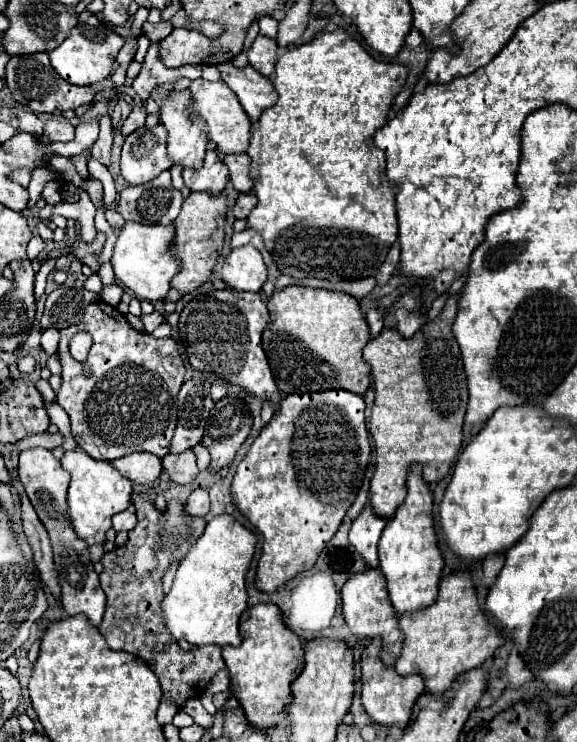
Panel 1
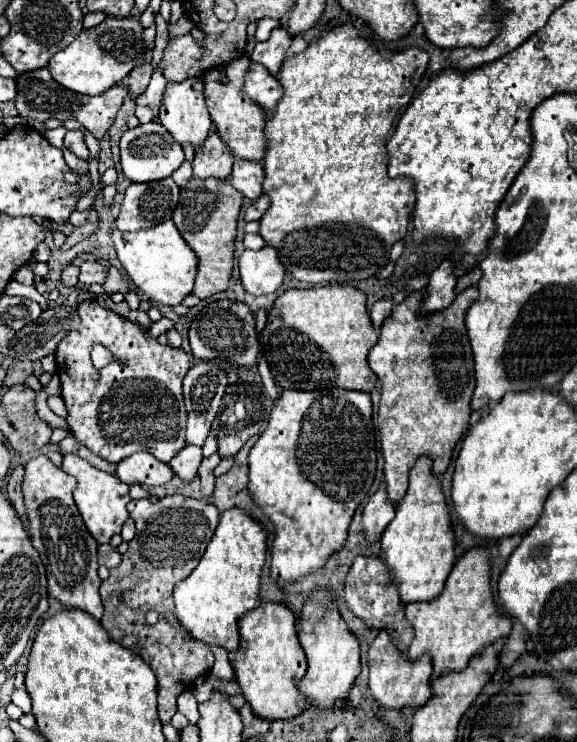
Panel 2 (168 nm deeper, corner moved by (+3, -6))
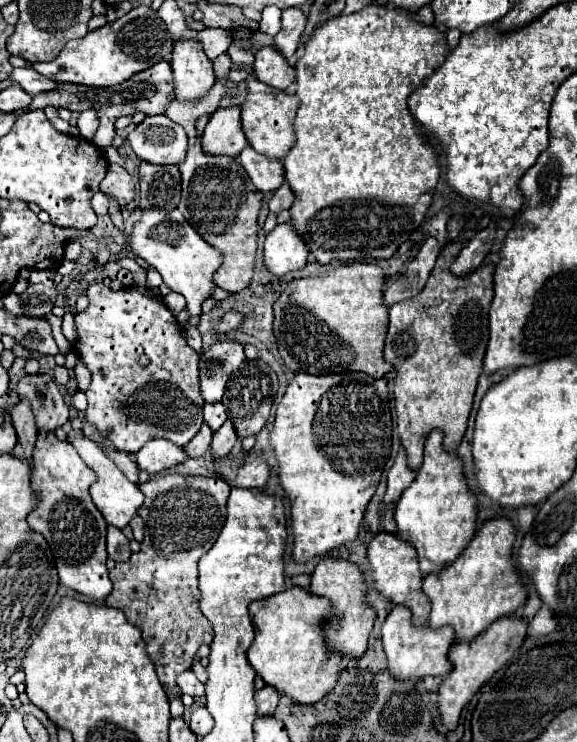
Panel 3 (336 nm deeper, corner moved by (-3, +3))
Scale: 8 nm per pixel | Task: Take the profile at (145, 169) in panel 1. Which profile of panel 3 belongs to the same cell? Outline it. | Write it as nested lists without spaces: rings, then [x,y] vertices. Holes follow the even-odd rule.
[[[165,114],[147,116],[127,140],[141,160],[153,164],[181,164],[187,156],[187,134],[183,126]]]

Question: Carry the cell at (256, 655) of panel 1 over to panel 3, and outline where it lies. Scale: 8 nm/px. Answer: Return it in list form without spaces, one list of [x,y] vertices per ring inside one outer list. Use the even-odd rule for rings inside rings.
[[[293,586],[281,594],[273,594],[269,598],[251,602],[249,612],[255,624],[255,642],[251,644],[247,658],[255,672],[265,680],[265,684],[275,686],[279,692],[287,694],[289,698],[301,704],[319,702],[325,694],[329,694],[335,688],[341,674],[341,656],[331,652],[331,664],[327,664],[329,648],[325,648],[325,632],[321,632],[321,620],[327,620],[329,612],[333,612],[333,608],[329,608],[329,600],[313,596],[311,592],[299,586]]]

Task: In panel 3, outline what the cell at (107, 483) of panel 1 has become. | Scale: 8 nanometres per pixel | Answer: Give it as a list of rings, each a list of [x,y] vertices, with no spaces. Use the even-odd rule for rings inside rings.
[[[75,436],[73,440],[75,450],[81,454],[81,458],[85,460],[85,464],[89,468],[93,468],[93,472],[97,474],[97,482],[91,486],[91,498],[95,502],[95,506],[101,510],[101,514],[105,516],[107,524],[113,524],[117,528],[125,528],[129,524],[129,520],[137,514],[137,510],[143,504],[143,492],[139,490],[137,484],[129,482],[127,476],[115,466],[115,462],[105,454],[105,450],[99,448],[99,444],[95,444],[91,438],[87,436]]]

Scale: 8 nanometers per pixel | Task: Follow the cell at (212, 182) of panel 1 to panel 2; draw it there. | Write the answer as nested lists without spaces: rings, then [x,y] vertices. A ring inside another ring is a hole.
[[[217,133],[207,137],[207,141],[199,149],[195,149],[195,159],[193,159],[195,177],[229,179],[231,167],[233,167],[233,155],[227,151],[225,143],[219,141]]]

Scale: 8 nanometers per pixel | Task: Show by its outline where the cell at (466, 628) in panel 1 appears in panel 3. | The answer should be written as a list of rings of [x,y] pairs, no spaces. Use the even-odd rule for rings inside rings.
[[[507,518],[487,520],[465,546],[457,560],[433,576],[425,576],[423,592],[431,600],[429,626],[453,626],[457,640],[473,640],[499,616],[517,612],[527,600],[525,582],[513,564],[511,550],[515,542],[515,526]]]

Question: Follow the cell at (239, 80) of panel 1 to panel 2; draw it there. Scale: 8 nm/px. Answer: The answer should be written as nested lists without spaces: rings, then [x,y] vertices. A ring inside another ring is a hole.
[[[251,63],[245,73],[243,93],[257,103],[265,113],[271,113],[279,99],[283,97],[283,87],[279,81],[267,73],[267,69],[259,63]]]

